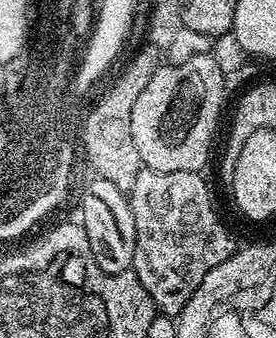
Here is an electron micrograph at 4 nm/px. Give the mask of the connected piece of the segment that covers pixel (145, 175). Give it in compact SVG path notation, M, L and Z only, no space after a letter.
M144 168L127 193L134 214L136 245L131 271L156 304L157 313L176 318L206 274L238 248L212 205L212 192L200 172L159 172Z

